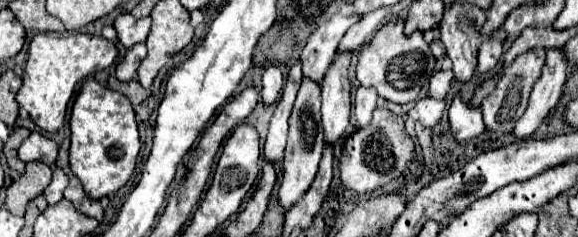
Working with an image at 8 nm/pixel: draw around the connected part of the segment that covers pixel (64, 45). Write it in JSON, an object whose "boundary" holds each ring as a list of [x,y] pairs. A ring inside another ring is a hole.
{"boundary":[[[36,34],[30,42],[28,62],[24,84],[16,94],[18,104],[30,114],[36,126],[44,132],[56,132],[62,128],[66,118],[66,108],[70,98],[74,96],[76,84],[86,80],[98,70],[108,68],[118,58],[118,48],[114,42],[94,36],[94,34],[70,34],[70,36],[54,36],[54,34]]]}

